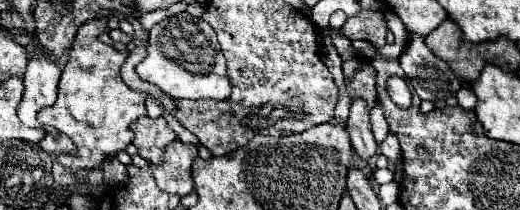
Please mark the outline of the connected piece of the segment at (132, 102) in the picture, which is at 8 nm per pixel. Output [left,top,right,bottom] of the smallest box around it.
[37,18,147,174]

